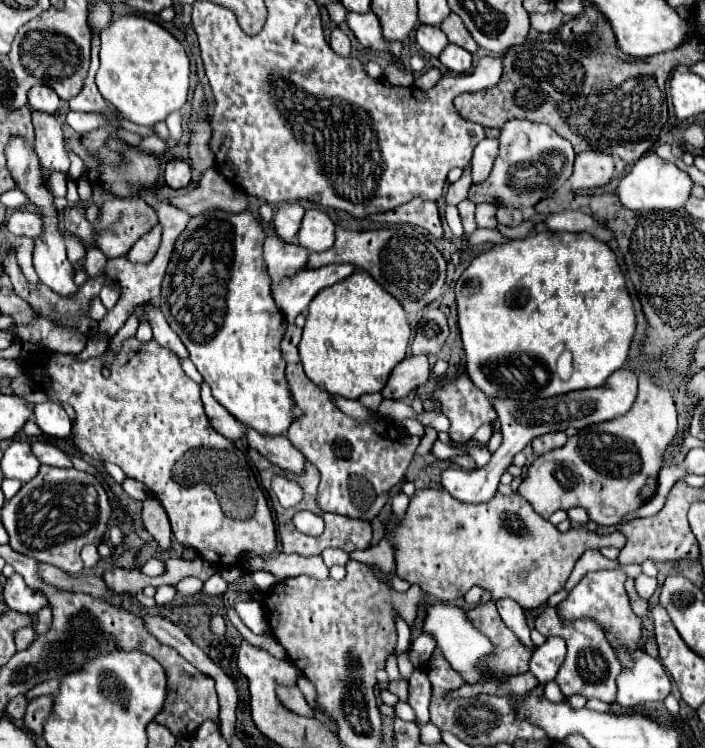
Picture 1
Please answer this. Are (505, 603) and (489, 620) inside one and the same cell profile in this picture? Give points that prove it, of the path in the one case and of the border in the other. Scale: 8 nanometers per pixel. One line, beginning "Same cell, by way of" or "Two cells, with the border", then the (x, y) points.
Two cells, with the border (495, 600), (497, 611), (503, 623), (519, 638), (521, 645), (524, 645), (527, 649), (533, 649)

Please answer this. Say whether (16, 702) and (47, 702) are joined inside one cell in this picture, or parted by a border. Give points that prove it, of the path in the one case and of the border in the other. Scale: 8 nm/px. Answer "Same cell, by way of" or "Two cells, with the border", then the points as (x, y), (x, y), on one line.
Two cells, with the border (22, 722), (24, 720), (28, 702)

